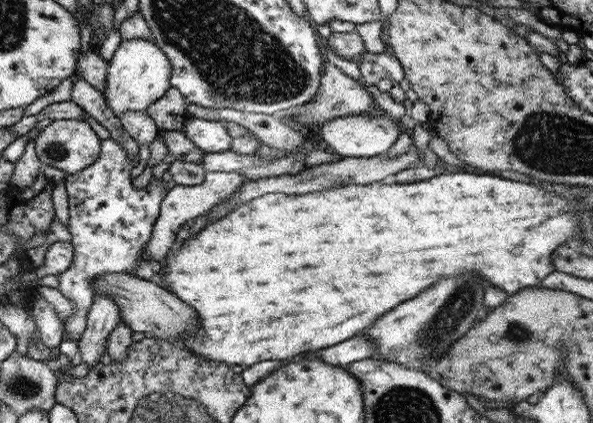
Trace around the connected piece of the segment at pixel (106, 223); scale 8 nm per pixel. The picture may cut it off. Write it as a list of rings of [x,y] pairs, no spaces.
[[[110,137],[101,141],[100,153],[92,165],[63,179],[70,214],[67,228],[72,235],[74,251],[71,266],[58,274],[58,289],[73,303],[75,313],[64,323],[64,339],[58,351],[71,359],[72,367],[82,362],[78,342],[86,330],[89,309],[93,304],[93,279],[103,273],[132,272],[150,281],[162,271],[156,261],[145,259],[144,253],[169,190],[154,176],[146,188],[134,188],[130,171],[136,165],[138,163],[133,163],[133,157],[129,157],[119,142]]]

